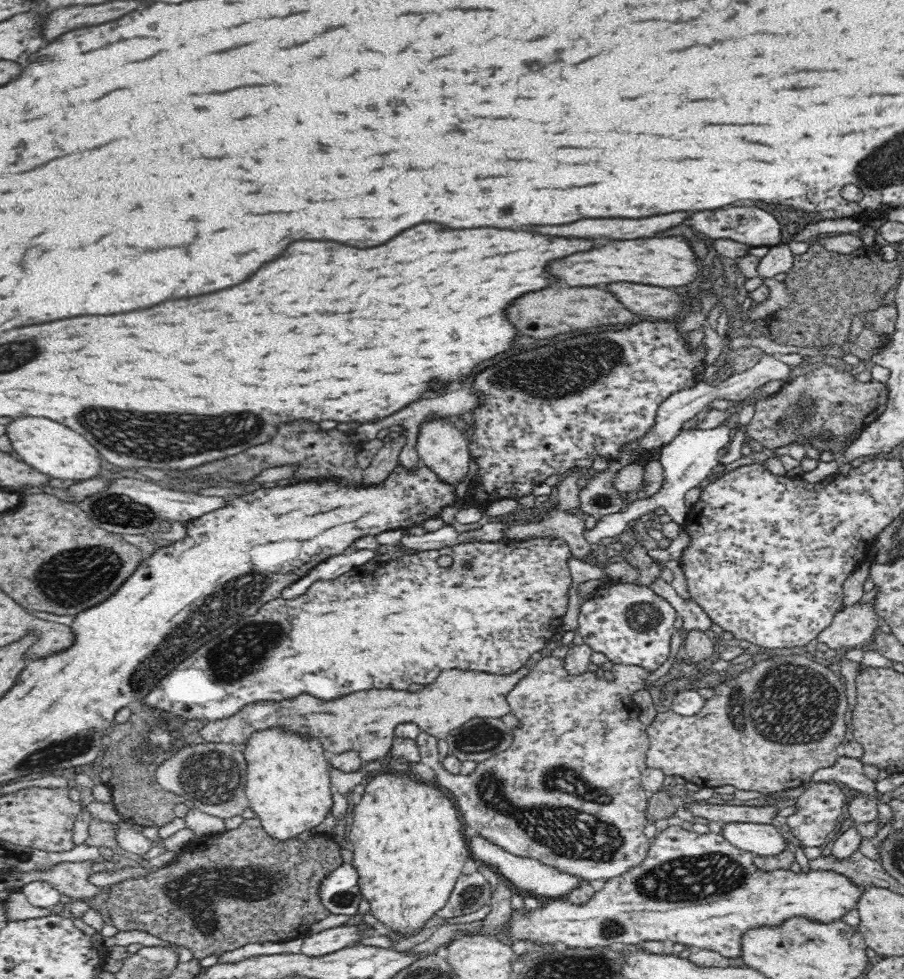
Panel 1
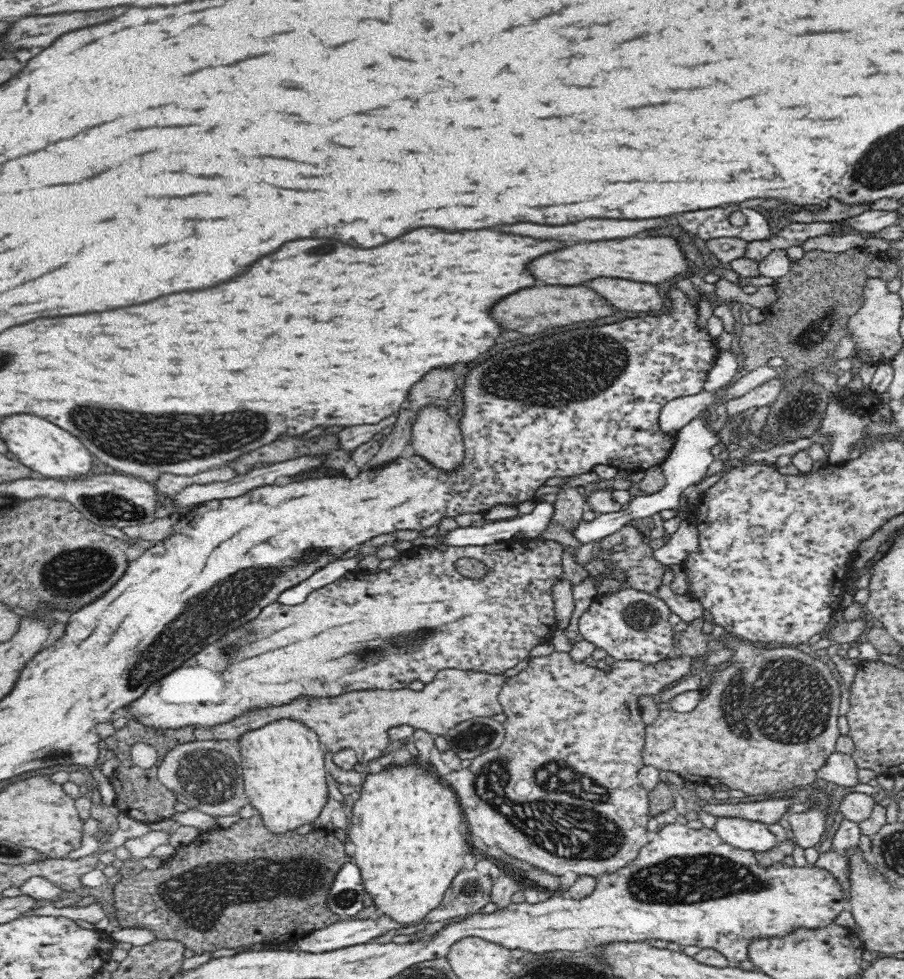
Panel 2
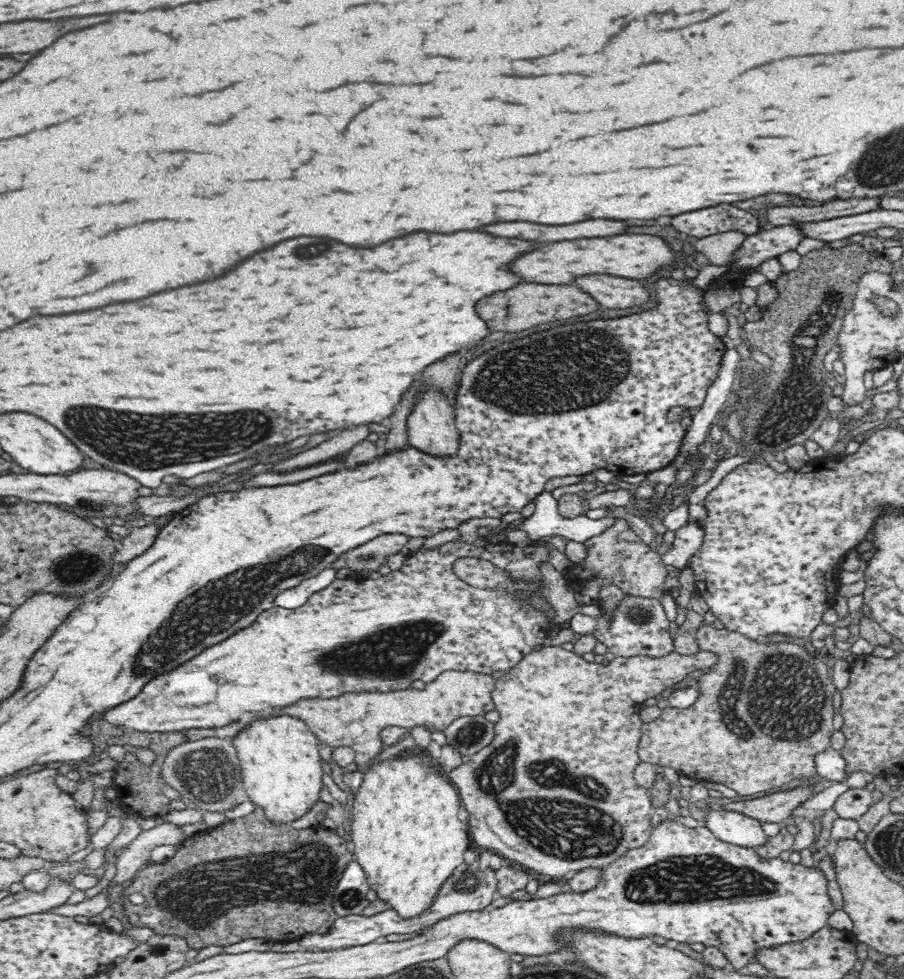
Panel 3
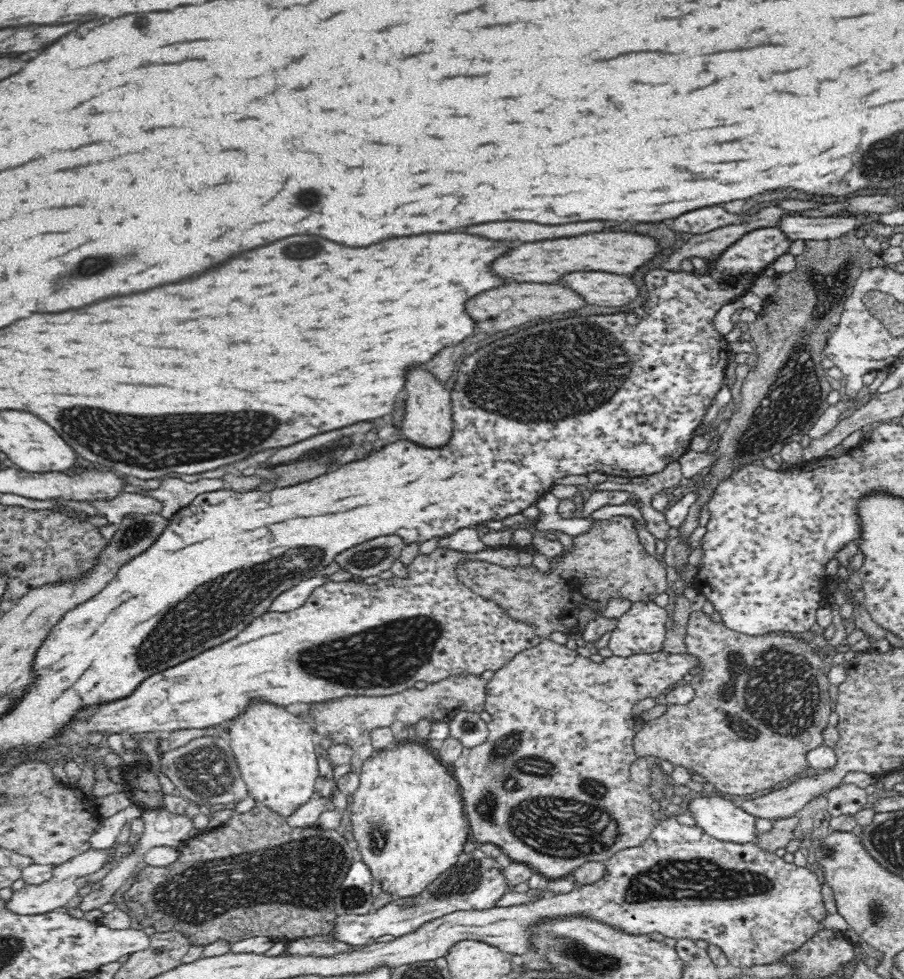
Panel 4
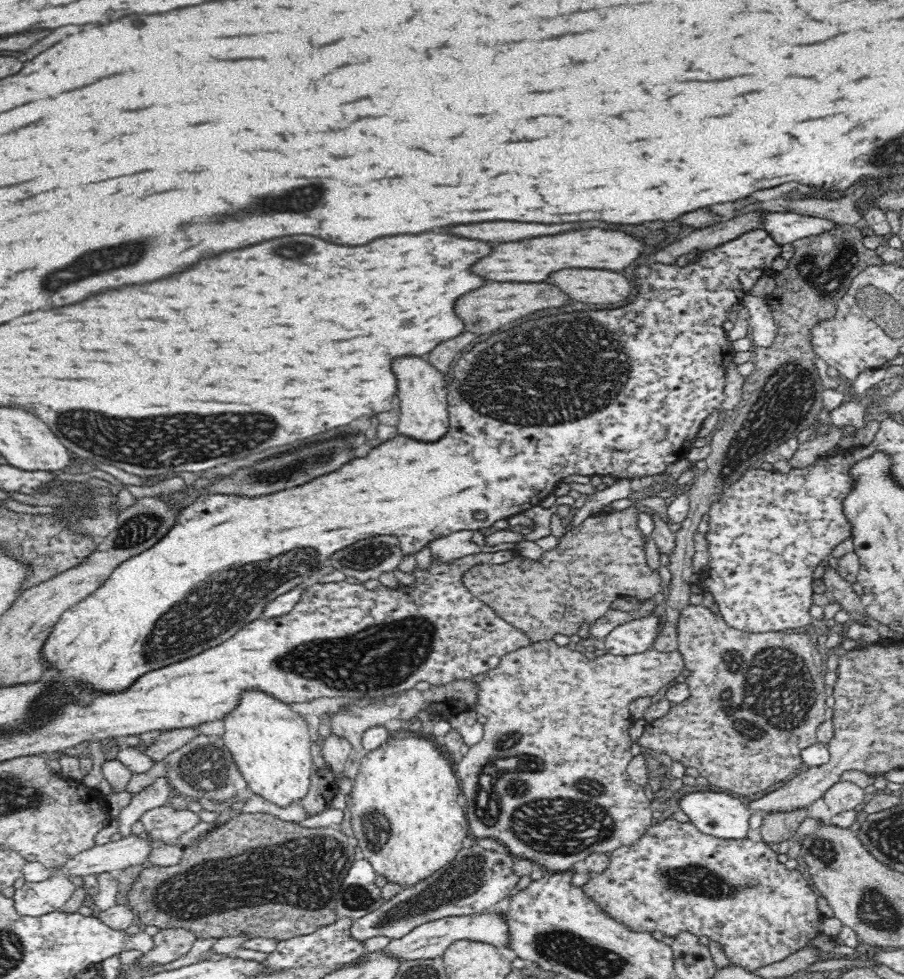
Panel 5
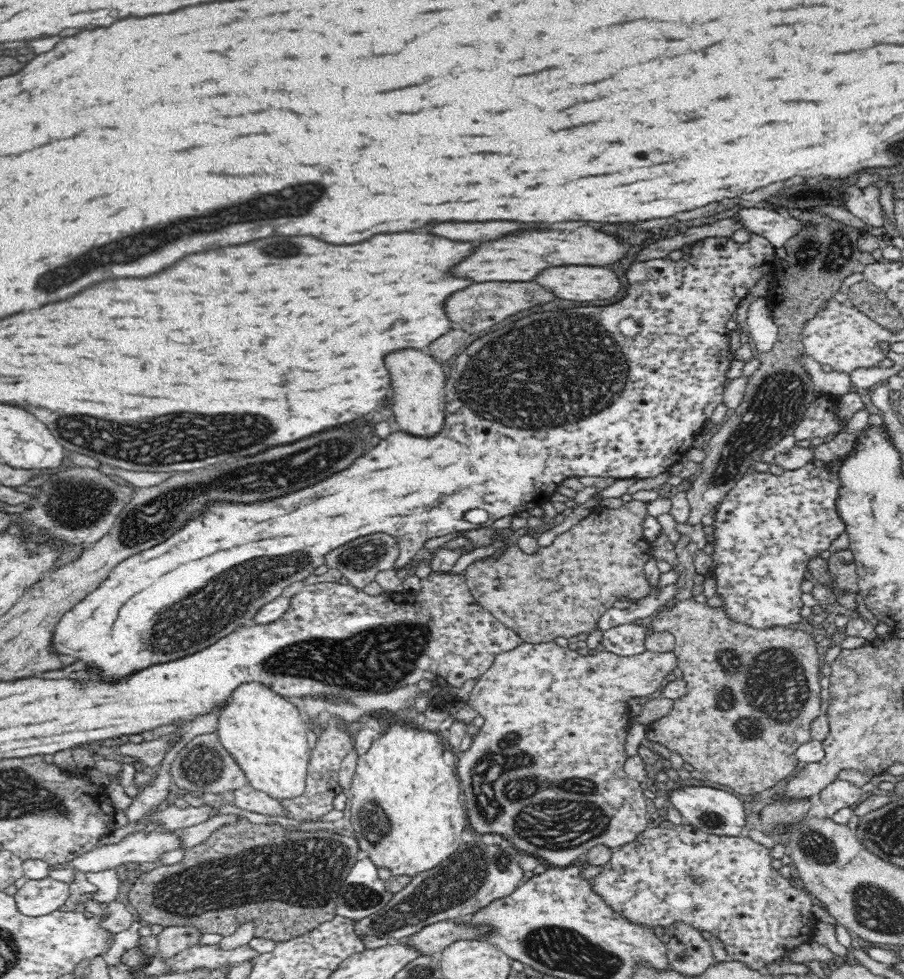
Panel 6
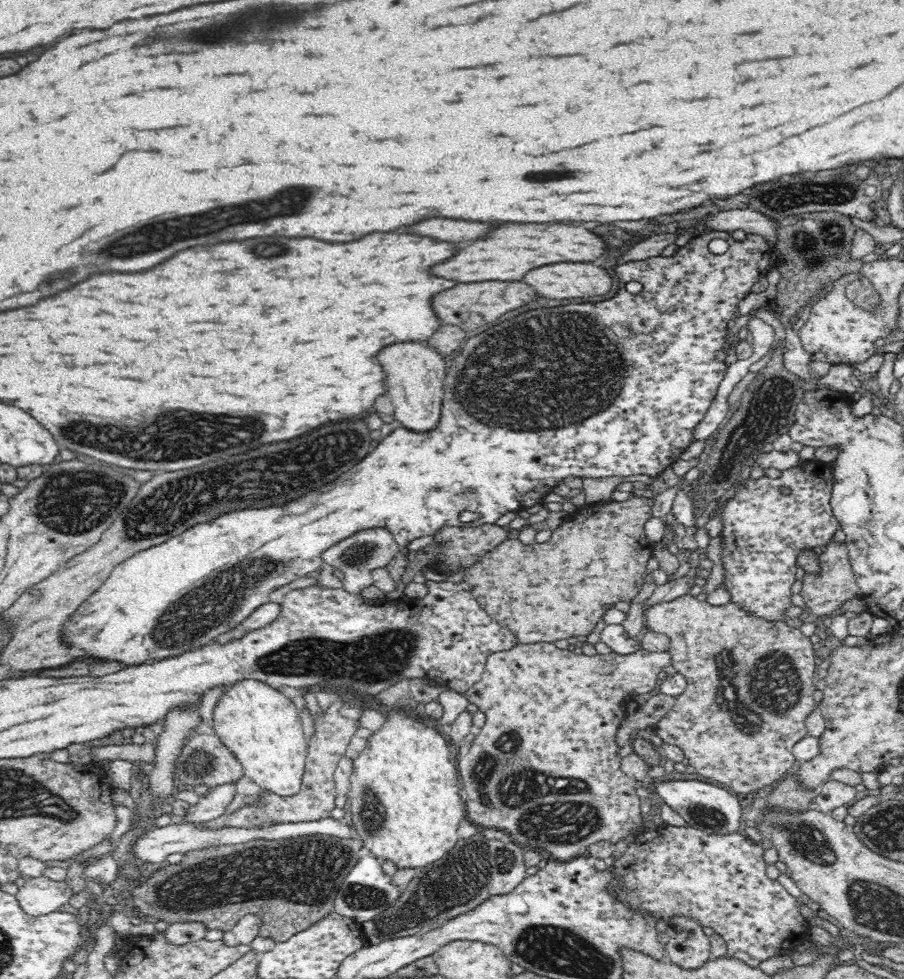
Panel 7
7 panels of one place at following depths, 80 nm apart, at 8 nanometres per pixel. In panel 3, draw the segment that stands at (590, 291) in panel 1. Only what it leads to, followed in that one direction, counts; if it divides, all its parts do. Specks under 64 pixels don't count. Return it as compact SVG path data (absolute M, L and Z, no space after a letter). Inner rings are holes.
M518 284L510 290L498 292L490 298L482 298L476 310L478 316L488 322L488 330L502 330L502 332L518 332L530 330L534 326L549 323L551 320L564 320L574 316L584 316L600 306L586 294L586 291L576 286L546 286L546 284Z

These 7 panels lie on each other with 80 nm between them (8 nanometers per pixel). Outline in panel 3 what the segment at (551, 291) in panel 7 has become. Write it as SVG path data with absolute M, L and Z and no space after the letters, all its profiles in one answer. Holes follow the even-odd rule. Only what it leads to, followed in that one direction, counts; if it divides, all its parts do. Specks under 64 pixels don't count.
M594 274L586 278L574 278L576 287L586 291L586 294L603 308L630 308L650 302L650 294L646 288L632 278Z

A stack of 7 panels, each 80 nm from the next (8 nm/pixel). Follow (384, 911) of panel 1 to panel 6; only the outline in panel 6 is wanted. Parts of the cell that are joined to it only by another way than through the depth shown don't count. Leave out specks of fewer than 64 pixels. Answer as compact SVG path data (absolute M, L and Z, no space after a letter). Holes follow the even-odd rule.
M394 716L370 748L357 757L356 772L349 790L351 824L360 850L366 850L378 868L390 868L394 876L405 874L413 877L438 866L462 844L462 832L469 824L465 806L458 802L462 798L455 765L444 755L448 748L443 735L423 730L419 719Z

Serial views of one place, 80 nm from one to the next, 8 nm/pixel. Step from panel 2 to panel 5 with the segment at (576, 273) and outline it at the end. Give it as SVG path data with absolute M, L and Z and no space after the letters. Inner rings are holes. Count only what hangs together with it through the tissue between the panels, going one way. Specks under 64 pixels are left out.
M600 228L574 230L554 236L538 236L522 242L506 242L496 244L492 254L480 258L474 264L474 274L484 280L494 282L542 282L548 274L562 268L604 268L604 270L624 270L630 266L644 250L644 244L624 232L610 232Z

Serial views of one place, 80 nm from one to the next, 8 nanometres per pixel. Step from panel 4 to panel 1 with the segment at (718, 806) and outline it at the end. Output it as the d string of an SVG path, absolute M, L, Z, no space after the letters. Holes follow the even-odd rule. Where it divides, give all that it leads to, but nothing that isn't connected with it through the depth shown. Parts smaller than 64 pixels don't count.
M724 822L721 835L732 845L760 856L772 856L786 848L786 842L772 824Z

